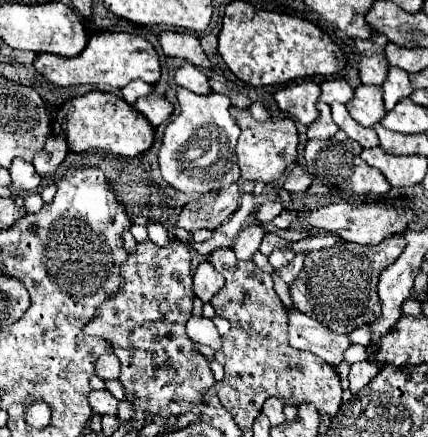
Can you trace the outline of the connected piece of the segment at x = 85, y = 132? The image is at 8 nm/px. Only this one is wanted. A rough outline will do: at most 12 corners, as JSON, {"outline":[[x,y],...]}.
{"outline":[[89,91],[59,107],[69,149],[137,157],[155,127],[121,97]]}

